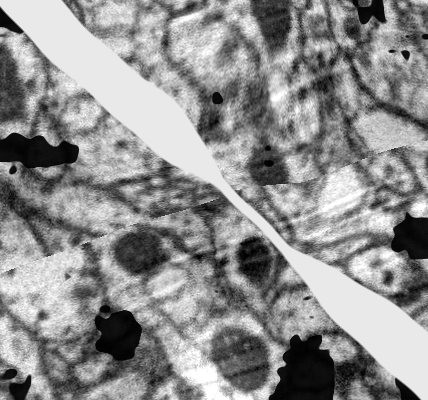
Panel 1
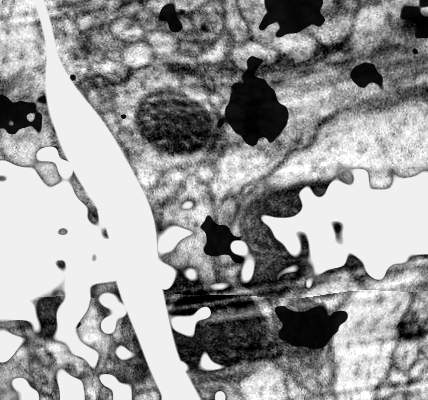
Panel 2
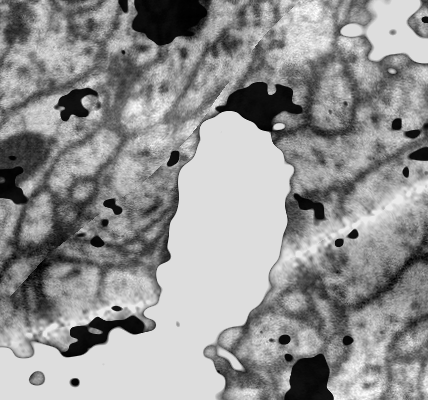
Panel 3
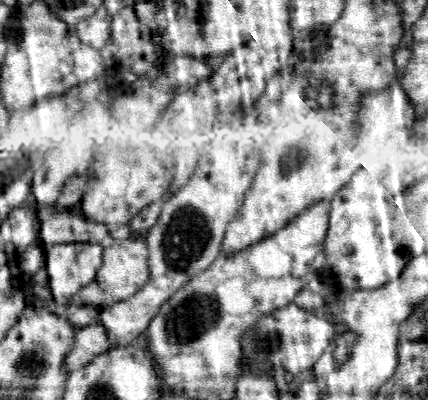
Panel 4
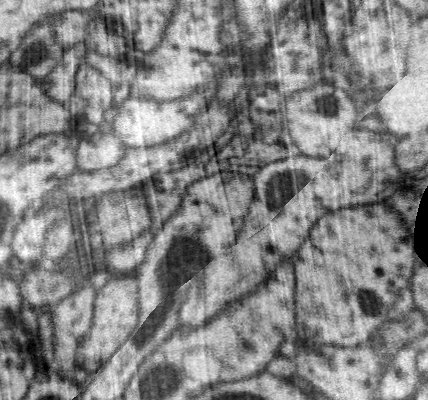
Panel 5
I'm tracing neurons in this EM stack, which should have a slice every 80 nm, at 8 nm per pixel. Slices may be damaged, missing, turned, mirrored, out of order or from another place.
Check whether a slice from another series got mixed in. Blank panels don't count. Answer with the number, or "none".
2

